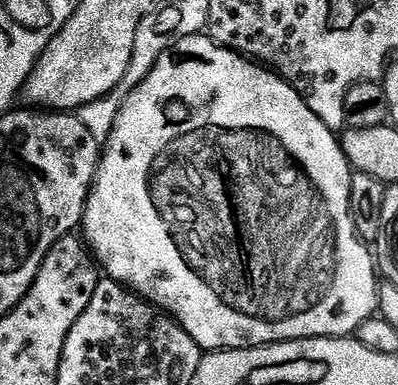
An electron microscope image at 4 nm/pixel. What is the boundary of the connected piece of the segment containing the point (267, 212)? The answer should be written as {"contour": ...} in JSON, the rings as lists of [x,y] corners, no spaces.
{"contour":[[[204,32],[191,35],[187,39],[179,39],[155,63],[155,67],[129,92],[129,96],[121,102],[121,110],[117,112],[115,127],[109,133],[108,139],[103,143],[101,162],[97,164],[97,177],[93,180],[93,190],[89,192],[89,202],[85,204],[85,220],[83,222],[84,240],[87,242],[98,266],[105,269],[110,278],[124,285],[126,289],[140,294],[145,301],[152,303],[158,310],[164,311],[178,325],[181,325],[195,339],[195,343],[202,351],[224,351],[226,349],[251,349],[259,345],[276,345],[279,341],[301,341],[304,337],[349,337],[356,334],[357,329],[363,323],[367,323],[378,312],[381,304],[381,285],[379,284],[379,270],[375,260],[375,253],[372,248],[363,240],[357,232],[357,219],[353,216],[351,207],[351,179],[354,170],[351,168],[349,160],[345,158],[345,153],[341,150],[341,142],[338,134],[329,129],[307,107],[307,103],[298,95],[288,81],[284,81],[278,74],[270,71],[264,64],[258,63],[234,49],[225,49],[221,45],[216,45],[212,37]]]}

